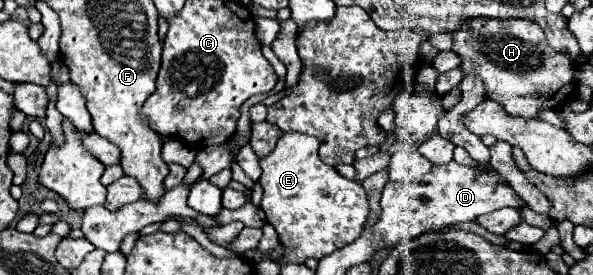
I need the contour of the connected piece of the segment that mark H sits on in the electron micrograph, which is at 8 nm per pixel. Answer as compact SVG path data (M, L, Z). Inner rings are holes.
M510 18L510 20L470 20L466 28L460 28L452 34L454 50L462 56L462 72L476 74L486 84L486 94L490 100L500 102L508 114L522 116L522 118L540 118L542 110L560 110L562 104L574 94L574 70L576 62L570 58L566 50L554 50L548 46L548 40L538 28L536 22L524 18Z

